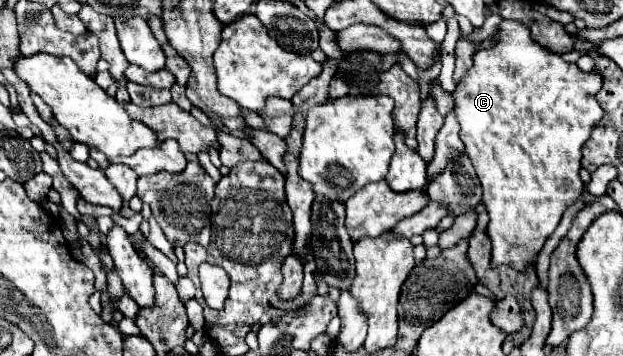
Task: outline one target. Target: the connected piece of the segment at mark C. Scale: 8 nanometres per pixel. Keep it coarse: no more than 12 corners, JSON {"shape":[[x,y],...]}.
{"shape":[[503,20],[453,100],[493,266],[581,198],[601,76]]}

